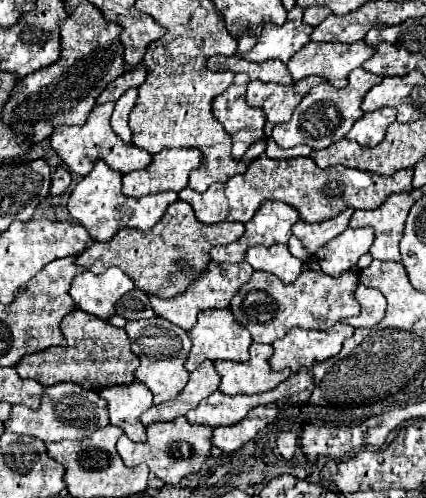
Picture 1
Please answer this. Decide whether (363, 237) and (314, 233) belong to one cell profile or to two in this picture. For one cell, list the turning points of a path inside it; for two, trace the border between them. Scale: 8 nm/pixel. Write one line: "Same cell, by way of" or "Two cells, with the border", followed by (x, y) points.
Two cells, with the border (314, 256), (317, 250), (321, 249), (321, 246), (324, 246), (329, 240), (336, 238), (350, 227)

